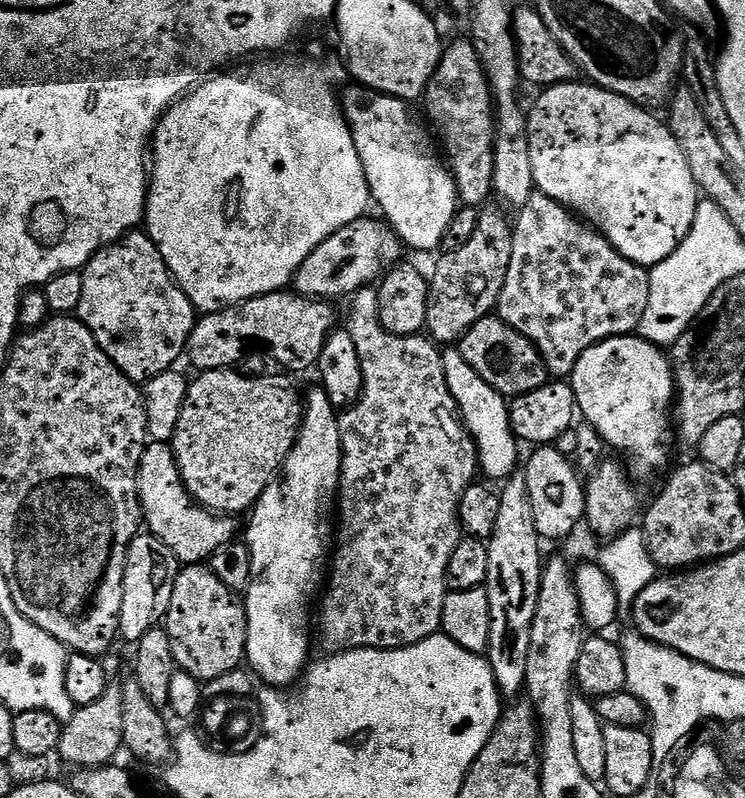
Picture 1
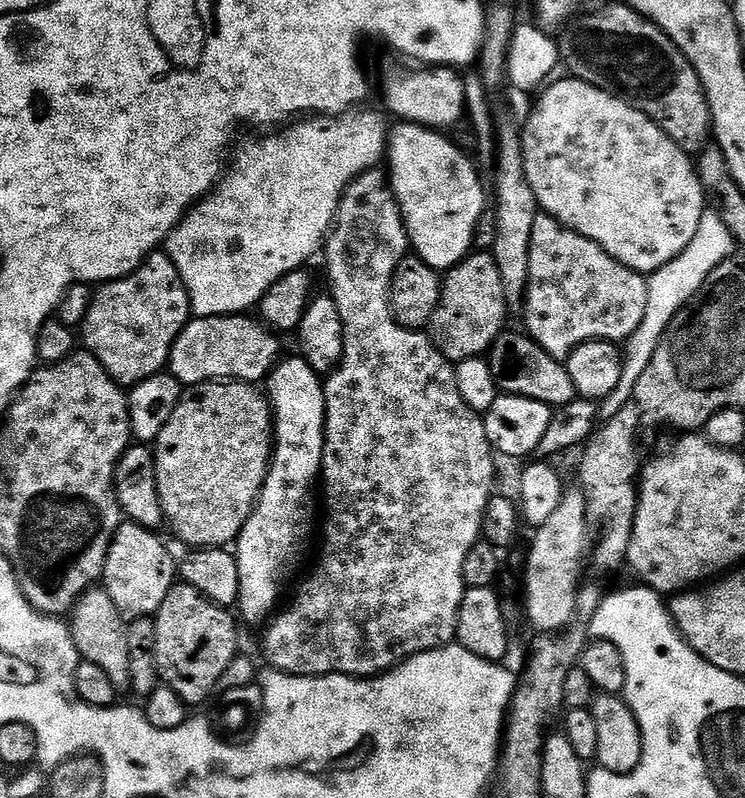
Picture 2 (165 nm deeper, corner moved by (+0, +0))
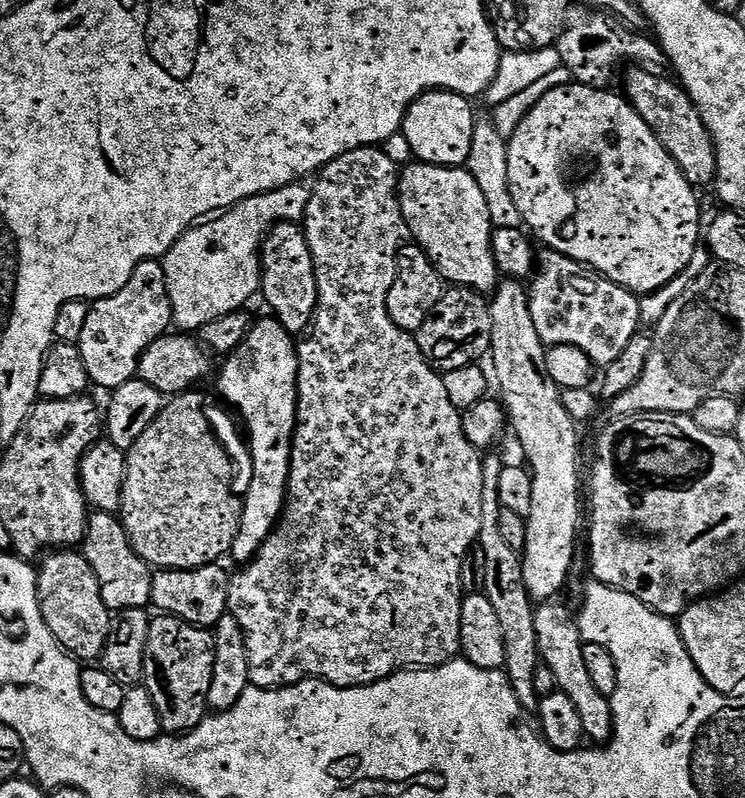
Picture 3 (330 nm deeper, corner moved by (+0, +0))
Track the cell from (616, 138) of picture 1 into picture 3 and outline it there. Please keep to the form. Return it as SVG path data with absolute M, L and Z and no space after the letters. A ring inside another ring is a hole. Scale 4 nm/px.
M575 82L550 90L550 94L543 96L528 111L528 117L516 127L515 135L511 137L509 147L511 185L514 187L519 206L524 214L524 223L531 229L535 239L541 245L543 245L542 243L549 244L552 247L549 249L553 253L577 260L580 265L600 273L615 284L621 284L623 288L629 288L631 292L651 294L657 292L659 288L665 288L671 280L675 280L676 277L685 275L689 271L688 263L695 258L696 247L702 244L700 204L696 201L697 189L684 176L683 170L676 164L676 159L664 149L664 144L656 135L656 130L636 113L636 109L623 95L620 96L615 96L612 90L591 88Z

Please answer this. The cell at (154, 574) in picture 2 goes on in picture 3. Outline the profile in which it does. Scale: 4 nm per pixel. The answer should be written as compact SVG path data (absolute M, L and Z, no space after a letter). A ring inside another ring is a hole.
M96 512L89 517L82 555L88 559L98 578L102 600L106 602L109 612L119 614L131 608L148 608L152 604L153 569L140 555L123 523L113 513Z

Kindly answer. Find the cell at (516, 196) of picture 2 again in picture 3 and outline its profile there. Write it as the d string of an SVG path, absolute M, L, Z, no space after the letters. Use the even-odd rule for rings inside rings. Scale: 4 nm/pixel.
M505 279L495 289L490 303L494 318L490 353L490 360L496 363L494 380L500 383L499 395L510 415L511 425L513 422L516 426L534 482L534 506L526 518L528 541L522 553L526 586L533 601L552 602L559 597L556 595L563 590L572 572L576 539L582 536L578 421L570 418L562 390L548 369L550 352L534 324L529 289L519 280Z

